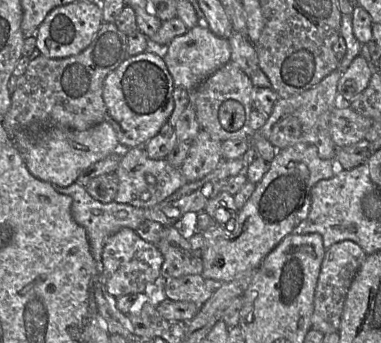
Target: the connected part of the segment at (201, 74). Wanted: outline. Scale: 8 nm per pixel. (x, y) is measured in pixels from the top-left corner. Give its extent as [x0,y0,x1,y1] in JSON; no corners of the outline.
[158,24,231,92]

